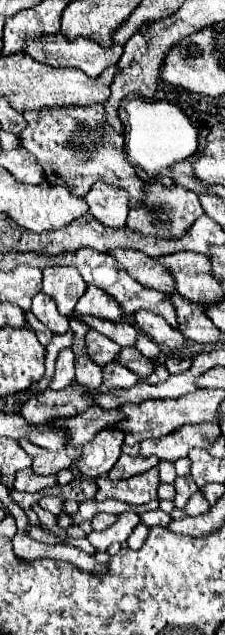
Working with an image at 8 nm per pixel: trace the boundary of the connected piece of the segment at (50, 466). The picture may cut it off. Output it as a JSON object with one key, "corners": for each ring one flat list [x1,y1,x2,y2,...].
{"corners":[[19,441,19,443,33,457,31,469,37,475,55,475,61,469,69,469,73,465,73,461,79,457,79,453,77,453,77,449,73,445,67,445,63,451,51,453,51,451,43,451,43,449,27,443,27,441]]}

